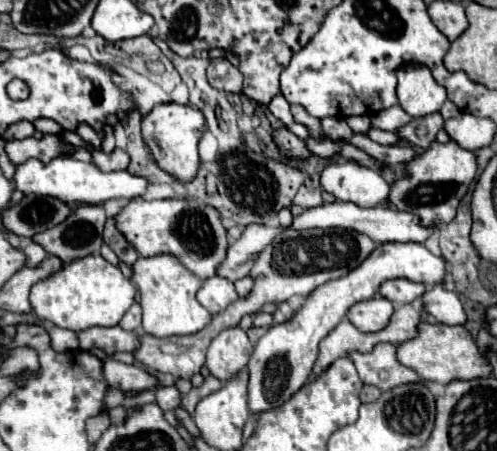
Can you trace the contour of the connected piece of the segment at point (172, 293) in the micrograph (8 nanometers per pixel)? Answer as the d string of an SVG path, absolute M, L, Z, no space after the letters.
M157 254L157 256L139 256L131 266L131 280L137 284L141 292L141 308L143 308L143 332L155 338L169 336L185 336L203 330L211 322L211 314L197 302L195 294L201 288L201 280L189 272L173 254Z

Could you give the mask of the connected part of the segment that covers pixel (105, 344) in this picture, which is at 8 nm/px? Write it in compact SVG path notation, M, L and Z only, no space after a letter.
M121 326L113 328L89 328L79 332L79 348L91 350L93 346L111 352L135 352L139 350L139 336L135 332L127 332Z

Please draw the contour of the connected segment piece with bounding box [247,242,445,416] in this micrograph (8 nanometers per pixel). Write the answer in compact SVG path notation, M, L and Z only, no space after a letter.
M379 244L365 260L363 266L351 270L351 274L337 278L335 282L325 282L319 290L313 290L305 304L293 314L291 320L283 324L273 324L257 342L255 352L249 360L249 412L259 416L265 410L277 408L297 390L301 390L311 374L317 360L319 342L327 336L347 314L347 310L361 300L377 296L379 286L389 278L407 278L413 282L423 282L429 286L441 284L445 276L445 262L433 256L423 244Z

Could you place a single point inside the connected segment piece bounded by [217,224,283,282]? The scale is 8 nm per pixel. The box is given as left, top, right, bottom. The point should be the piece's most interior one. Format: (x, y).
(241, 254)

